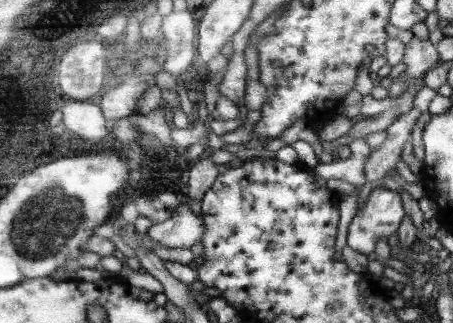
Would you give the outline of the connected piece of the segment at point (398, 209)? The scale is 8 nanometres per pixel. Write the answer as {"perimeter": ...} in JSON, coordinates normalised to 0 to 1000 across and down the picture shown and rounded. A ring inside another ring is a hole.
{"perimeter":[[[841,576],[815,579],[801,598],[799,625],[766,706],[764,759],[775,774],[808,793],[826,780],[834,740],[857,737],[859,728],[876,718],[890,672],[894,672],[894,656],[887,644],[883,601],[868,588],[845,585]]]}

